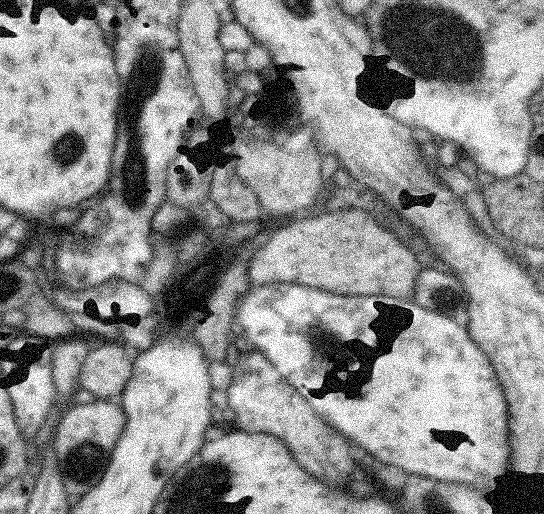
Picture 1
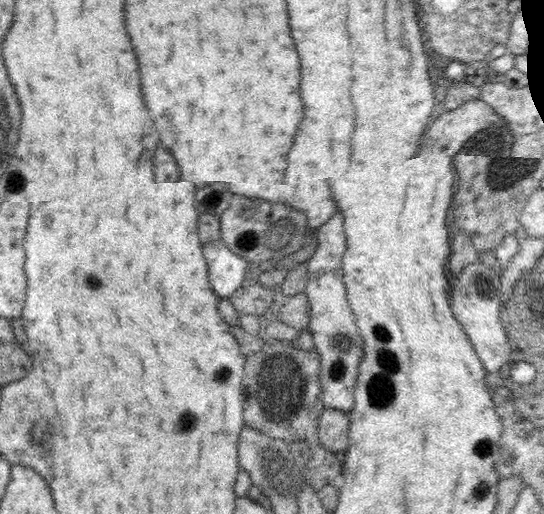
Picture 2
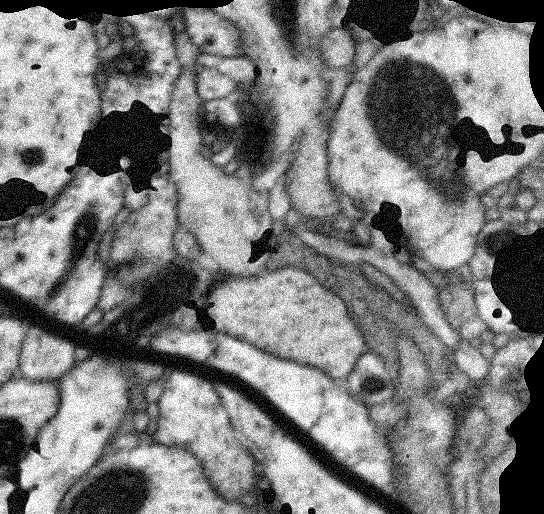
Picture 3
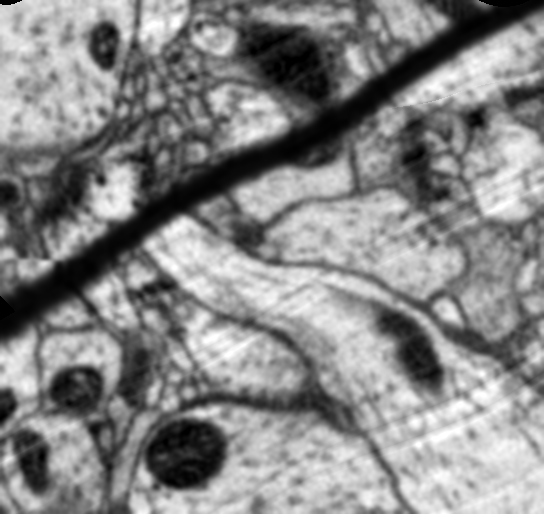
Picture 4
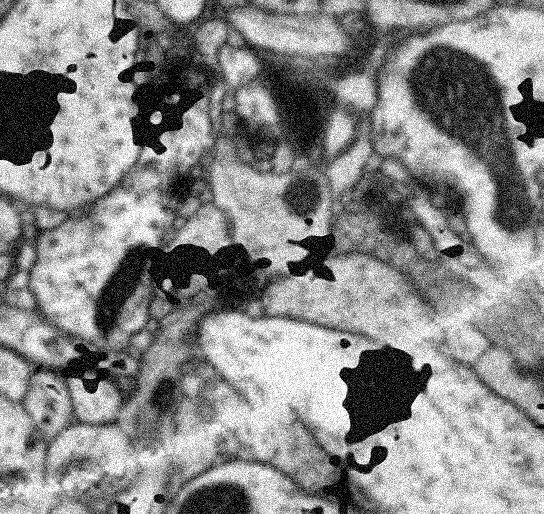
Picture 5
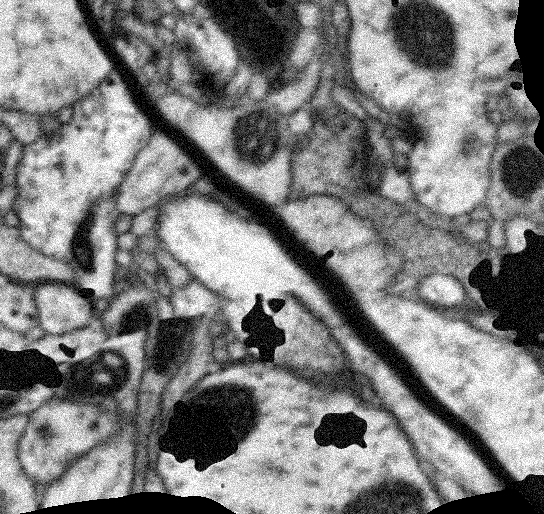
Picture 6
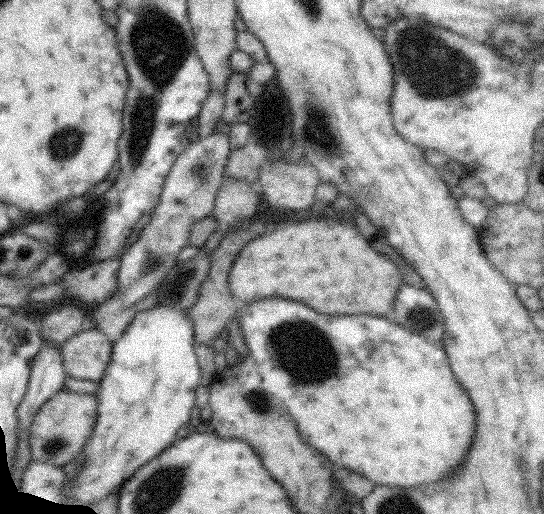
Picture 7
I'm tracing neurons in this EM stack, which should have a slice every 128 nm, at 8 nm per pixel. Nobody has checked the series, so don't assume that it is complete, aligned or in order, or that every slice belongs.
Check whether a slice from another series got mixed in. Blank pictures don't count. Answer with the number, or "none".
2

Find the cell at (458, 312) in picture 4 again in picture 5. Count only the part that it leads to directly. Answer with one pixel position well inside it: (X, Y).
(469, 344)

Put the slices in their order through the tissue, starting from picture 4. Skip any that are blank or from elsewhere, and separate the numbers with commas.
4, 6, 5, 3, 1, 7

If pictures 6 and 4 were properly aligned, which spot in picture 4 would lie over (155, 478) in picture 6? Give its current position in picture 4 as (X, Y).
(125, 510)

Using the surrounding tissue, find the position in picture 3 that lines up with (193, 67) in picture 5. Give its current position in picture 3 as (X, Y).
(161, 76)

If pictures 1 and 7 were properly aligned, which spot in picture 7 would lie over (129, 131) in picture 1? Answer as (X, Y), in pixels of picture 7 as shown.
(134, 120)

